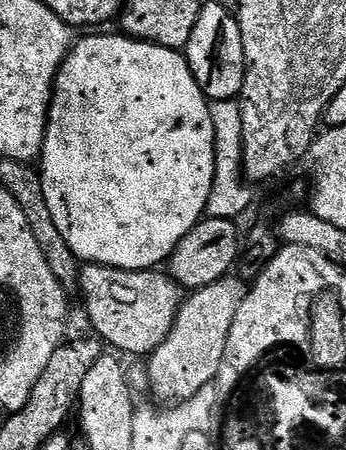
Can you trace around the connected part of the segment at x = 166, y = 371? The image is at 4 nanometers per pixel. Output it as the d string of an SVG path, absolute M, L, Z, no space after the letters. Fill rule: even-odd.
M228 275L209 287L194 290L180 305L169 335L146 362L147 377L151 380L156 399L167 401L159 403L192 401L205 386L214 382L233 319L242 305L244 294L244 282L238 276Z

